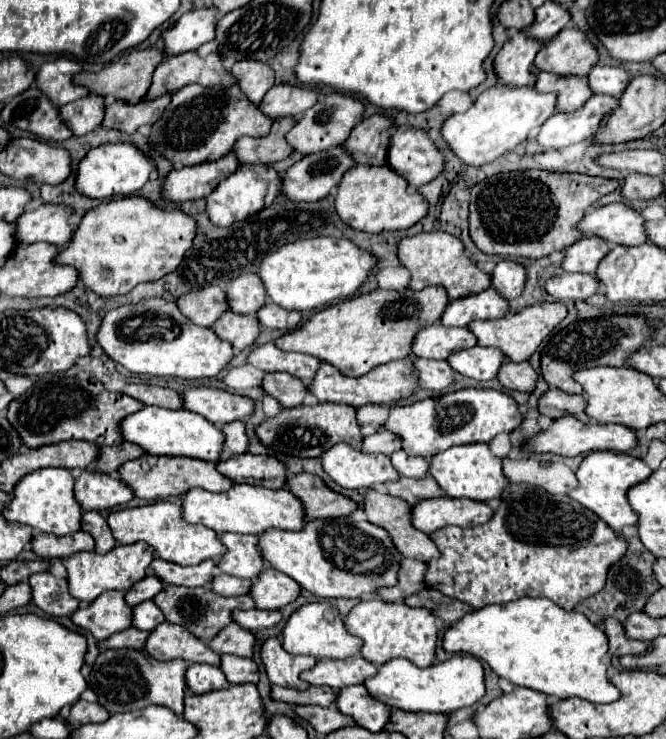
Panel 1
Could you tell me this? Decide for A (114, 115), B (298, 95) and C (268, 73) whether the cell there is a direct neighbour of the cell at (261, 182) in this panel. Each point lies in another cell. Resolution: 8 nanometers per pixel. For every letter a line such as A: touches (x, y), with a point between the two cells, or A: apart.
A: apart
B: apart
C: apart

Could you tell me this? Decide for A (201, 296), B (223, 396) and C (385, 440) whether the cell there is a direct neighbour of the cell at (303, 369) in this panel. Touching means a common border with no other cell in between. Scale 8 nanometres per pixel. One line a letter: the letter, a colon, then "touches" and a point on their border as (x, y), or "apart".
A: apart
B: apart
C: apart

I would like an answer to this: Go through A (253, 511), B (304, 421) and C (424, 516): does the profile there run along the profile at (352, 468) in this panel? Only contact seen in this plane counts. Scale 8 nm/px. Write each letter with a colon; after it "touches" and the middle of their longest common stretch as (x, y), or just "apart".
A: apart
B: touches (337, 443)
C: apart

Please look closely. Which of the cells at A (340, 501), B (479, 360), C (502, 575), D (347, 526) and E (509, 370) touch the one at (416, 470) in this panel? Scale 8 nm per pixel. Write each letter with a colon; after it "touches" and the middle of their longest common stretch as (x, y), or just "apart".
A: apart
B: apart
C: apart
D: apart
E: apart

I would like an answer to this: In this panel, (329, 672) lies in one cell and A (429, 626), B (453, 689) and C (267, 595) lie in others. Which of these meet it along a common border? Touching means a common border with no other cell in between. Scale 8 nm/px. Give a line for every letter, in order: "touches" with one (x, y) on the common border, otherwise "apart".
A: touches (368, 660)
B: touches (371, 675)
C: apart

